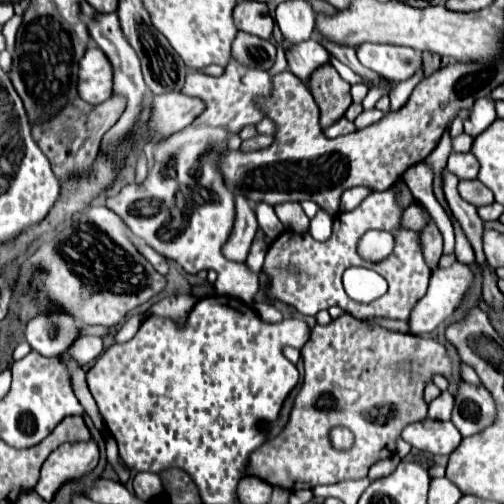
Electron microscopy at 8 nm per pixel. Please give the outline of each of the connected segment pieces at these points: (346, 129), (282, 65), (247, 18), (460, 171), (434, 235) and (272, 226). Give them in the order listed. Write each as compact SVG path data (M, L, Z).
M340 117L340 121L336 121L336 123L330 125L330 129L324 129L324 135L332 135L332 137L336 137L336 135L348 135L354 129L356 127L354 127L352 121L348 121L346 117Z
M284 39L276 45L277 54L274 65L268 70L271 76L277 75L282 71L289 70L287 59L285 57L284 48L283 48Z
M240 1L234 7L234 21L238 31L270 39L272 37L272 17L266 3L260 1Z
M452 151L448 157L446 169L454 173L458 179L474 179L478 175L478 161L472 153L456 153Z
M428 217L426 227L420 229L420 245L424 245L424 259L428 261L428 267L436 269L442 255L442 233L432 217Z
M260 203L260 205L256 207L256 221L258 221L260 231L264 231L264 235L266 235L268 239L272 239L272 241L284 231L284 225L282 225L280 219L276 217L274 209L272 209L270 205L266 205L266 203Z

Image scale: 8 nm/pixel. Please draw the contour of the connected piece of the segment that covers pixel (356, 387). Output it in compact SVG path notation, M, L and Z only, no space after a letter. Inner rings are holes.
M348 313L334 319L330 325L324 327L316 325L312 329L312 337L300 349L300 355L306 371L304 371L304 383L294 399L290 419L280 435L266 441L260 449L252 453L252 461L248 459L246 465L246 475L258 477L274 487L290 491L314 489L316 485L366 477L372 463L396 451L394 443L406 425L426 419L428 411L428 405L424 401L426 381L430 381L434 373L440 373L454 383L452 363L446 355L446 349L438 341L430 337L388 331L380 325L370 325L366 319L356 319ZM336 425L348 427L356 435L354 447L350 451L336 451L330 445L328 433Z

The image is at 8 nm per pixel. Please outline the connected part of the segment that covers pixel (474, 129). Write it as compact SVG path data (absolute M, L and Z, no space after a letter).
M484 97L480 101L476 101L476 105L472 105L470 117L464 121L464 131L472 137L480 135L492 121L496 119L496 111L494 111L494 101Z

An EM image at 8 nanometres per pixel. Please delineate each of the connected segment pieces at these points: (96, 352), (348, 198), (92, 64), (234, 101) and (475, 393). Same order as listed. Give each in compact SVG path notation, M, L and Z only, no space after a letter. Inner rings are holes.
M100 337L78 339L72 345L72 349L70 349L70 353L78 361L78 365L90 365L90 363L94 363L94 359L98 359L102 351L104 351L104 347L102 347L102 339Z
M360 185L360 187L352 187L348 191L344 191L340 199L340 210L350 211L357 207L364 198L372 193L372 189Z
M98 47L86 49L80 61L78 95L90 105L100 105L112 95L112 65Z
M230 59L222 77L188 73L182 93L204 99L206 111L196 121L192 121L192 125L158 143L154 149L154 167L148 179L142 185L126 185L124 189L120 189L120 193L106 199L106 207L120 215L120 219L130 227L130 231L136 237L142 237L154 251L158 251L166 259L176 261L187 273L197 274L202 270L215 270L218 274L216 293L232 295L252 305L252 299L260 287L258 275L248 271L244 263L226 261L222 253L222 245L226 243L228 233L234 225L234 195L226 189L224 179L218 171L218 157L226 149L226 137L230 131L238 133L244 125L256 125L264 117L260 107L254 105L254 99L268 99L272 95L272 77L266 71L250 69L246 65L240 65L236 59Z
M464 379L458 381L458 389L454 395L454 409L452 409L452 423L468 437L474 429L486 429L496 419L496 405L492 395L482 385L466 383Z

